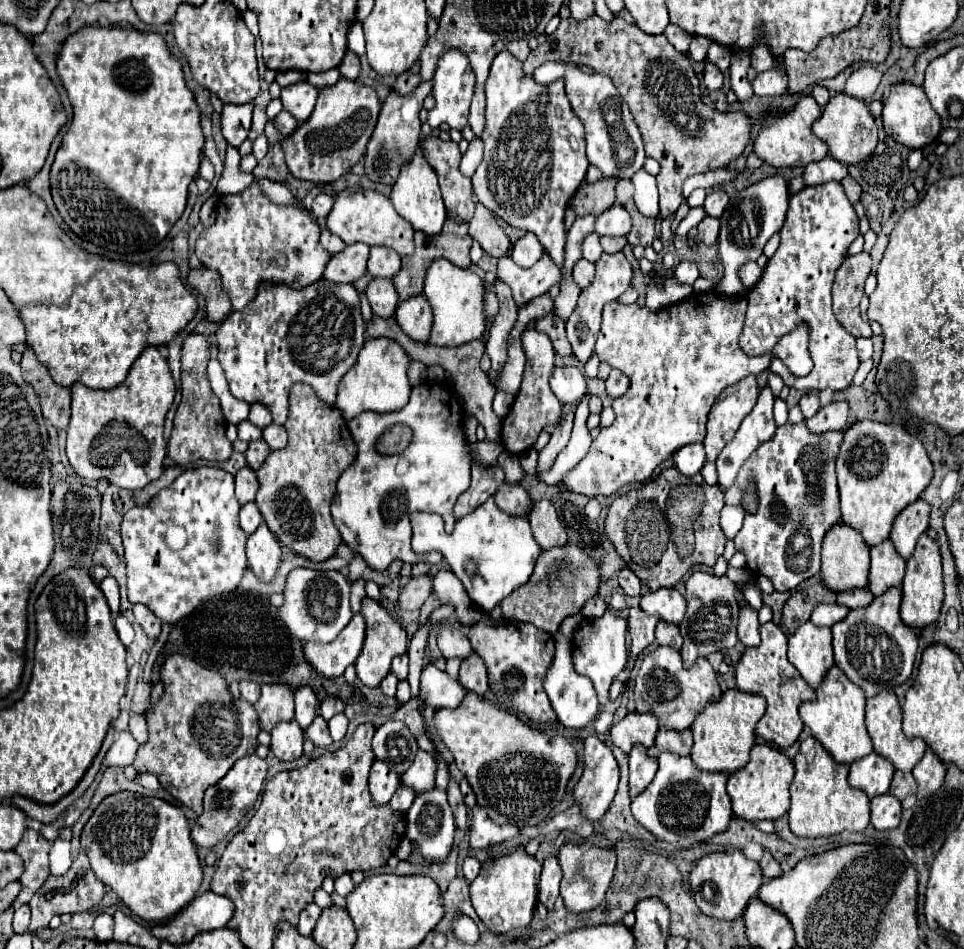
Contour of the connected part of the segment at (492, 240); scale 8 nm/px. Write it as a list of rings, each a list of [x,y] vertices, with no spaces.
[[[476,205],[474,219],[468,223],[468,227],[470,227],[472,239],[480,243],[480,247],[486,255],[490,255],[490,257],[510,255],[512,241],[508,239],[504,229],[500,229],[498,221],[486,207]]]

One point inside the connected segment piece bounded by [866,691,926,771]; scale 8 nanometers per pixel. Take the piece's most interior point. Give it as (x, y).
(883, 714)

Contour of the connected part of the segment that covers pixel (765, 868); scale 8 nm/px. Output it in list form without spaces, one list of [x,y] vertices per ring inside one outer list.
[[[764,851],[764,857],[762,857],[762,861],[760,861],[760,867],[762,867],[762,873],[764,873],[766,877],[770,877],[770,879],[776,879],[776,877],[782,875],[782,869],[780,869],[778,861],[776,861],[768,851]]]

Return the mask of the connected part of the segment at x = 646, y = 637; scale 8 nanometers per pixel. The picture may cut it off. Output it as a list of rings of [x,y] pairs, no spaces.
[[[640,607],[630,609],[628,613],[628,625],[630,625],[630,655],[640,655],[652,641],[654,641],[654,627],[660,621],[658,615],[646,615]]]

